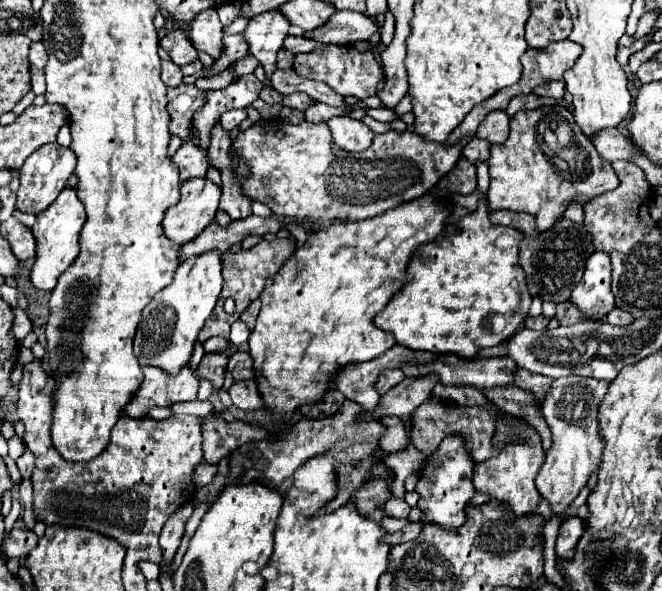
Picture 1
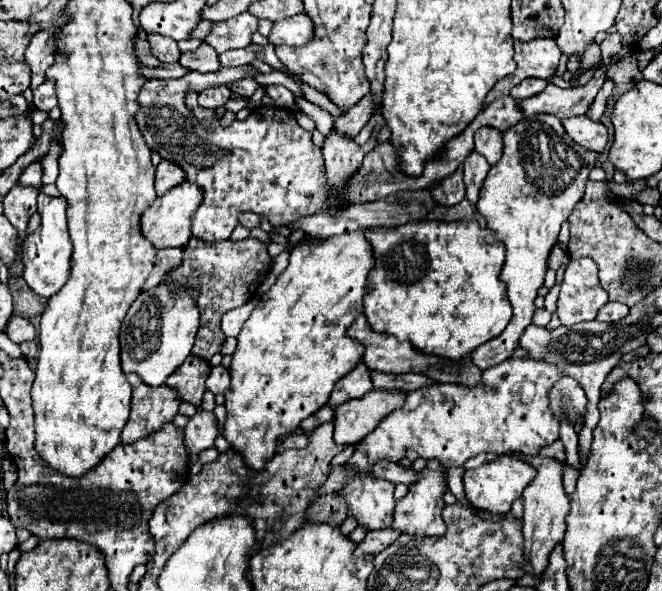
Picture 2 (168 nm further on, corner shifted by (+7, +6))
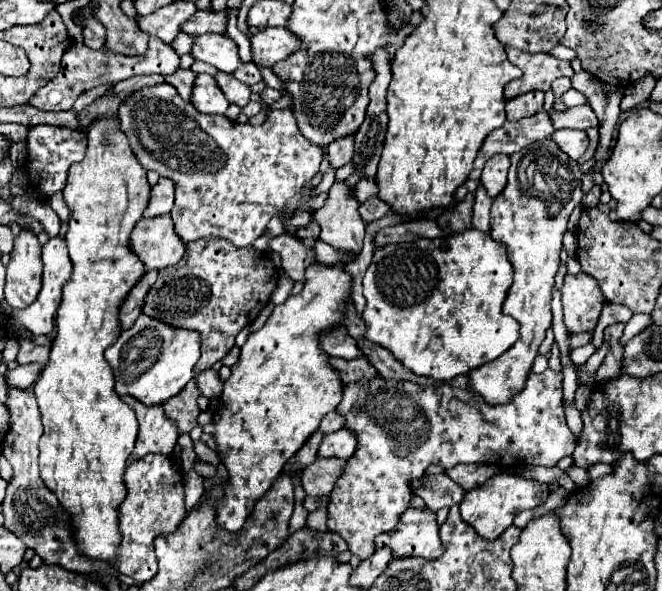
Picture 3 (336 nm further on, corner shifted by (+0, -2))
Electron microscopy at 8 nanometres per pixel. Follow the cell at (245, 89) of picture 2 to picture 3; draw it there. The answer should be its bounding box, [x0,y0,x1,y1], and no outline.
[215,72,251,108]

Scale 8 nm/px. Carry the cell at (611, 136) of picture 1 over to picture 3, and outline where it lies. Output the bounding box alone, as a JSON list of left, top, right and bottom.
[551,130,589,160]

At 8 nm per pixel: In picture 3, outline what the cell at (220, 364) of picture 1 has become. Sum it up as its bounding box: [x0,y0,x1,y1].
[163,380,199,434]

